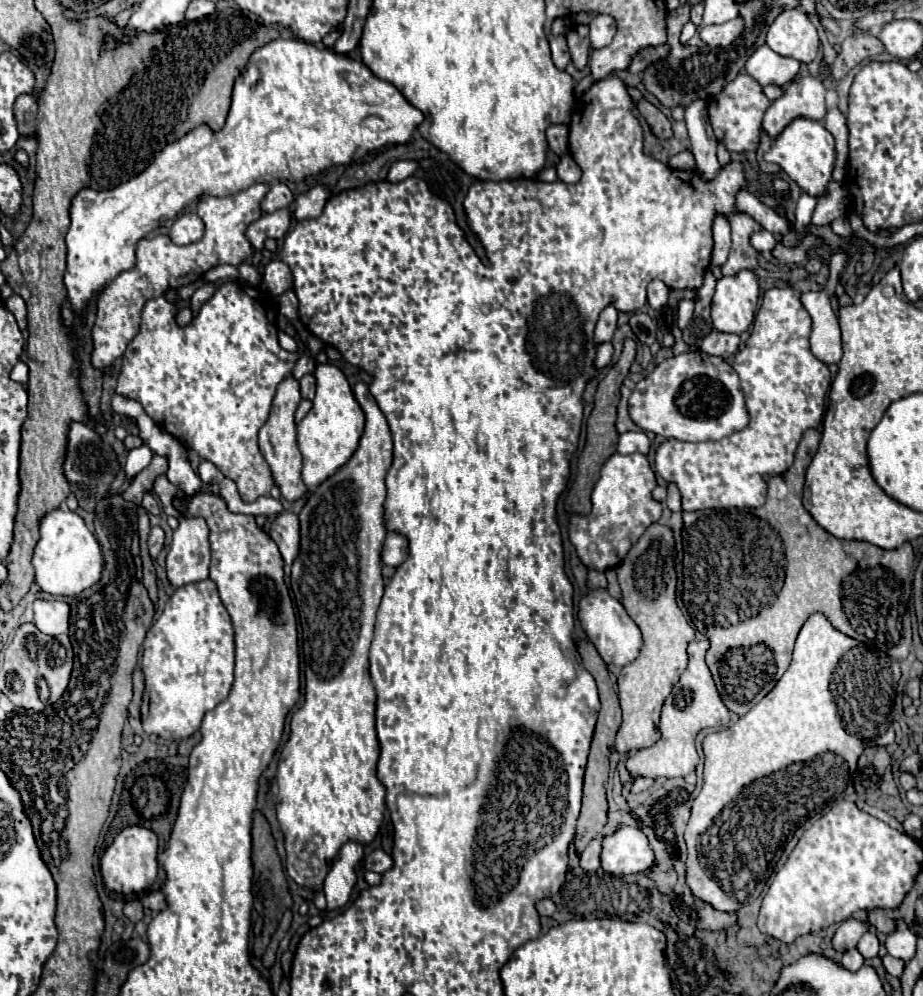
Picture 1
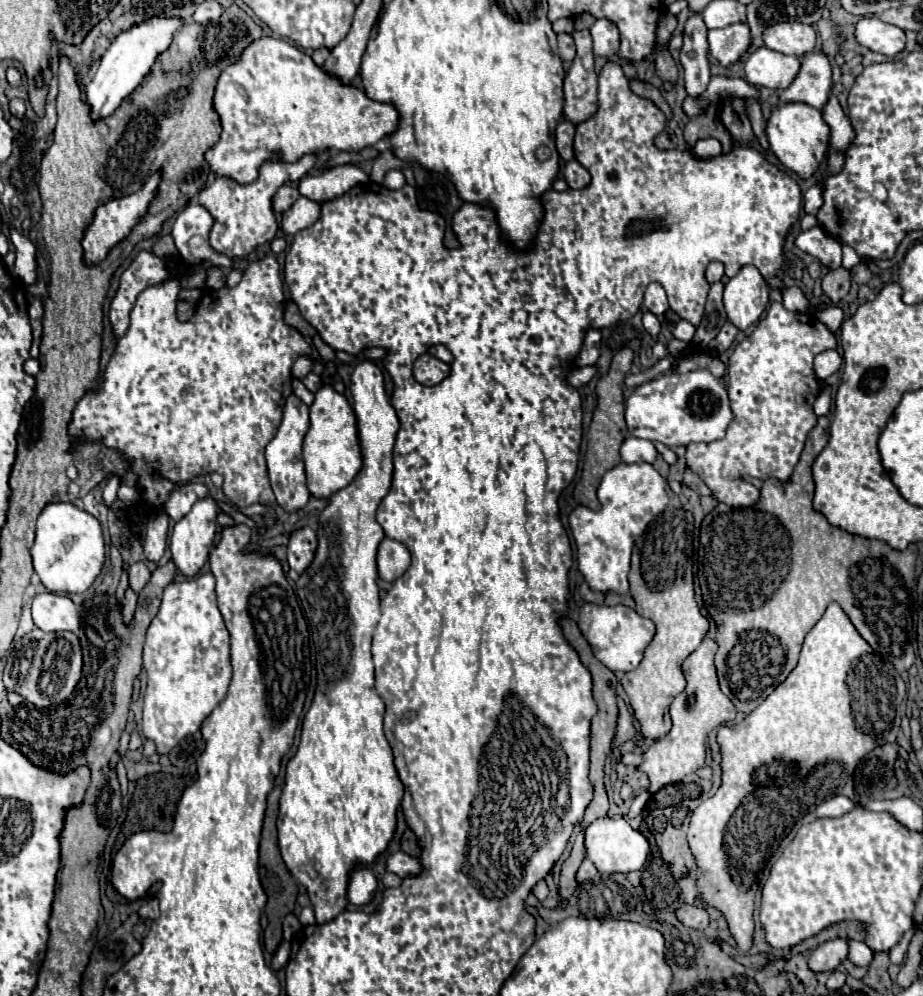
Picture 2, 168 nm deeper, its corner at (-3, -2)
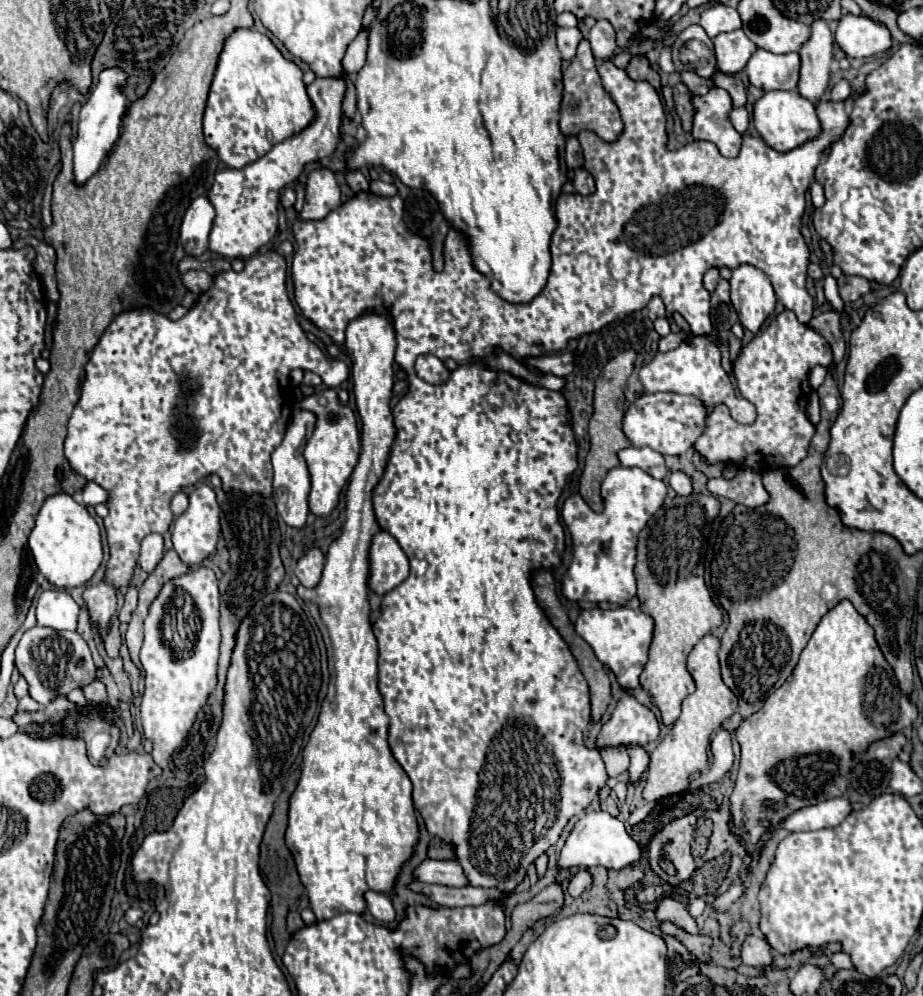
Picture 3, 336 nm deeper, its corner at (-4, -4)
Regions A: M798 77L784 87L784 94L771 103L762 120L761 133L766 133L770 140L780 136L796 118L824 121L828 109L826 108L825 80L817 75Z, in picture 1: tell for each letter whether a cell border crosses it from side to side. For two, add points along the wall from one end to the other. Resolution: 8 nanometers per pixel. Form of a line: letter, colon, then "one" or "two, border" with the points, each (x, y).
A: one

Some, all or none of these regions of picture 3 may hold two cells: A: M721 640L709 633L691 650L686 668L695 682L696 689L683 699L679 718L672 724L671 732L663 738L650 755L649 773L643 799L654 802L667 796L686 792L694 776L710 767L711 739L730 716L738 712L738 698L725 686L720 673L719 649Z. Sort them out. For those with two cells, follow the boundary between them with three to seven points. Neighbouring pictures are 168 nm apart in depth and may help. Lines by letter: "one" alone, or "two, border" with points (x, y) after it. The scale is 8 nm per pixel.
A: one

